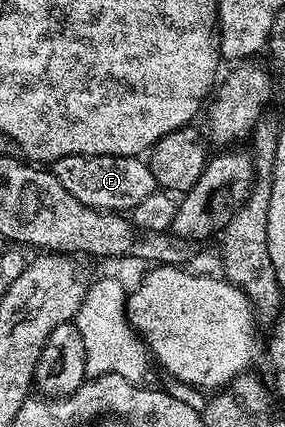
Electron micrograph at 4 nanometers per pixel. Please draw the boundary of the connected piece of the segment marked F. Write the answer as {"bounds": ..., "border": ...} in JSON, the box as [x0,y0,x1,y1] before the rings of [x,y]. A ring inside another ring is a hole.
{"bounds":[51,155,159,213],"border":[[[72,155],[59,157],[51,164],[53,176],[83,205],[96,211],[129,213],[139,201],[151,197],[159,188],[148,162],[135,155]]]}

